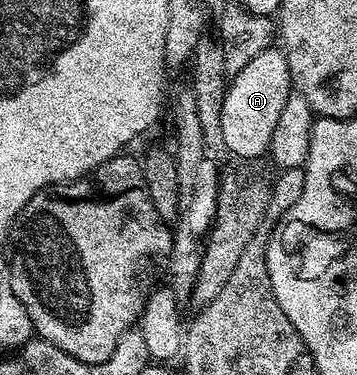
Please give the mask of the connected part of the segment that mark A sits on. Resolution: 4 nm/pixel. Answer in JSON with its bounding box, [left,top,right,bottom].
[222,46,293,160]

